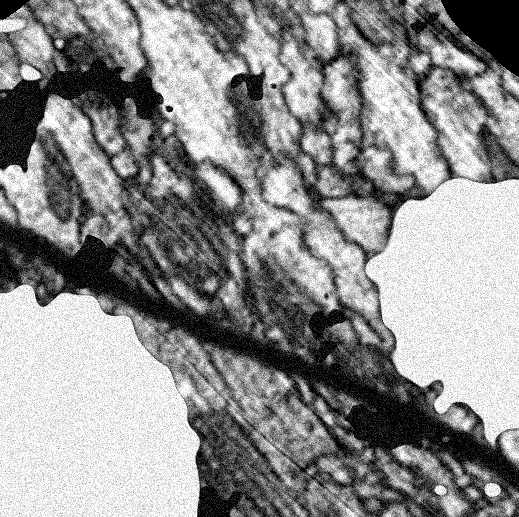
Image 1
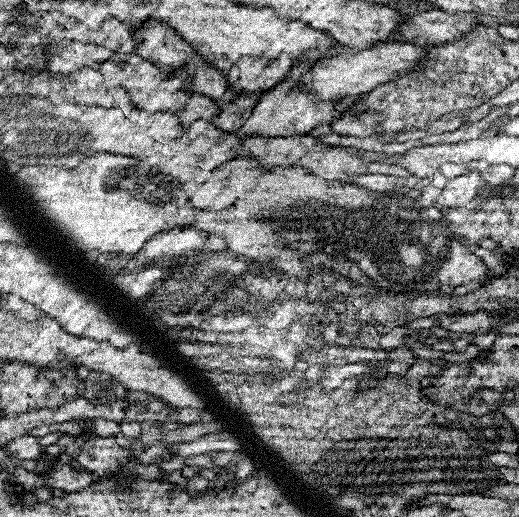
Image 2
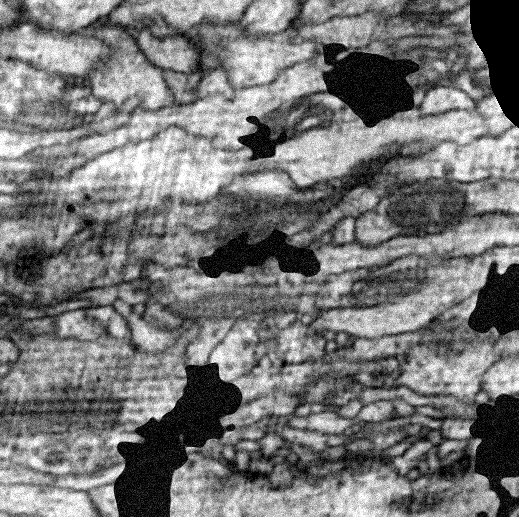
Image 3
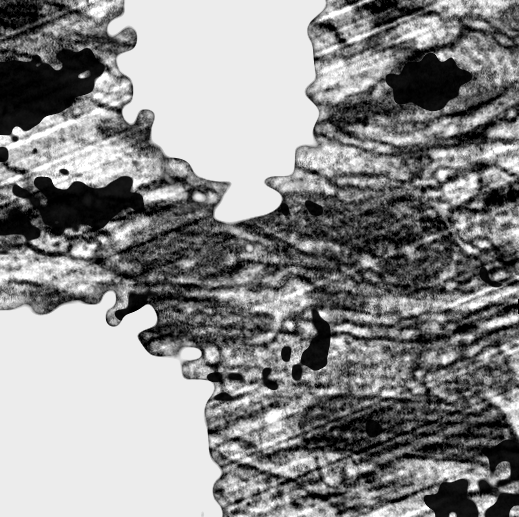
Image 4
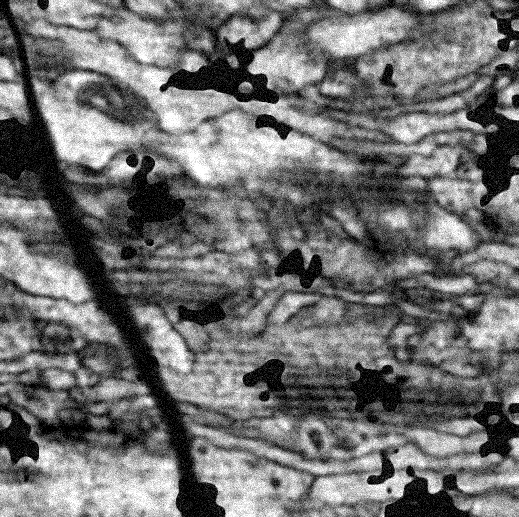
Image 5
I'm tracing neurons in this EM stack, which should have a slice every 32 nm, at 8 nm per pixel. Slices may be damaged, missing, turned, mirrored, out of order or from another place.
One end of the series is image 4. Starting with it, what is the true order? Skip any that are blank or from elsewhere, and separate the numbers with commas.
4, 1, 2, 5, 3

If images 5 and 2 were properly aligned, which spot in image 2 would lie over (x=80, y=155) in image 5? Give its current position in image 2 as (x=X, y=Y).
(x=111, y=242)

